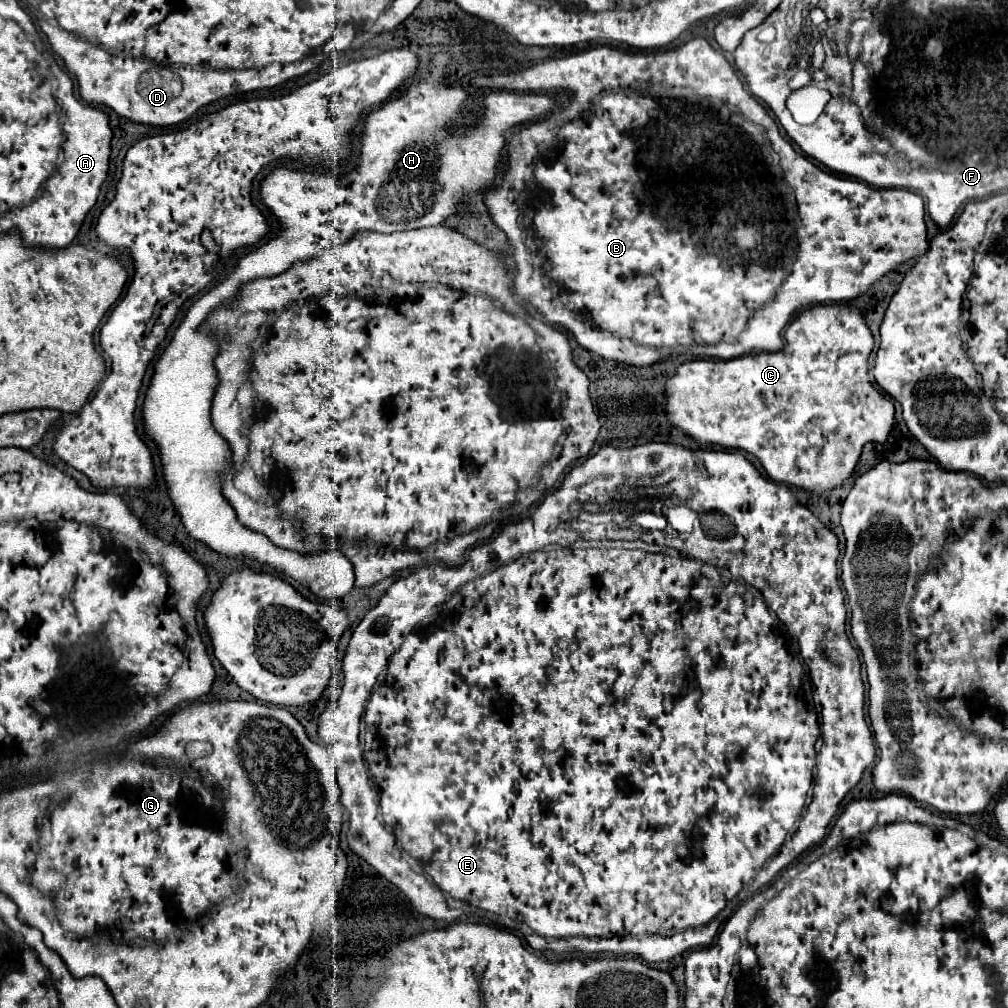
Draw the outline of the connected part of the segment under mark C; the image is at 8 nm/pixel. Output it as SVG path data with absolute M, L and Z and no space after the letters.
M813 306L813 308L807 308L785 330L785 342L787 342L787 346L783 346L777 352L755 352L755 354L747 354L741 358L733 358L733 360L685 362L677 370L677 374L667 380L667 416L669 416L669 422L673 426L681 428L683 432L693 436L695 440L721 444L727 448L741 448L741 450L757 456L771 480L783 482L783 484L793 484L793 486L805 488L809 492L821 494L821 492L827 492L827 490L839 486L853 472L853 468L861 456L863 444L885 442L885 438L893 426L893 402L885 400L885 396L873 388L873 382L869 376L869 356L873 350L873 336L865 324L863 314L857 308L853 308L853 306Z

